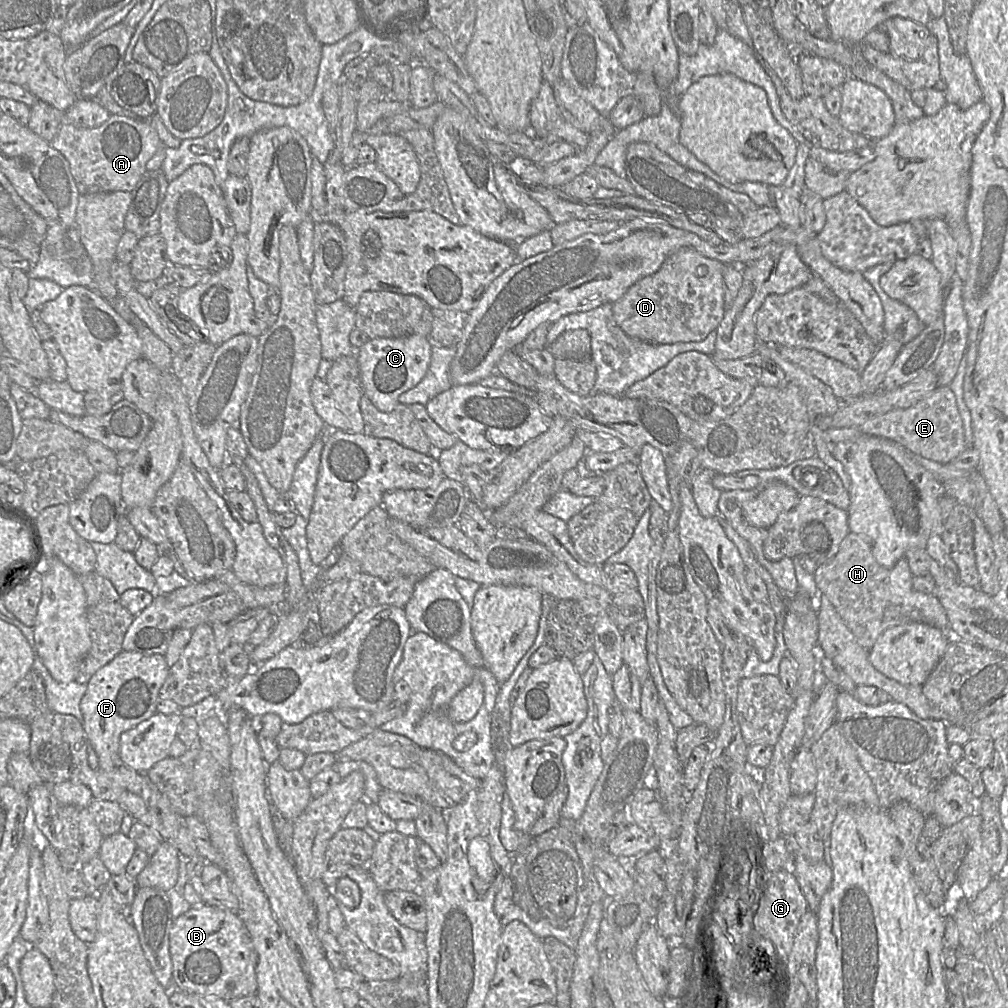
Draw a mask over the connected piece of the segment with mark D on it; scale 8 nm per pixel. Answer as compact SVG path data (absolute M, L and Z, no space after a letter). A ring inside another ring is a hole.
M678 248L658 271L637 281L613 304L614 321L630 337L652 344L703 340L717 329L726 311L724 267L693 248Z

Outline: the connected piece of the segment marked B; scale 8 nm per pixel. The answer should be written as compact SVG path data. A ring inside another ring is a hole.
M208 905L192 906L187 912L175 918L169 934L169 946L173 964L172 983L179 991L227 1001L256 995L258 955L247 928L235 911Z

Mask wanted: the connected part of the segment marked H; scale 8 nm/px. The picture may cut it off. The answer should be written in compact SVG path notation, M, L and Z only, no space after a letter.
M851 532L841 542L836 555L824 564L818 565L814 572L818 592L829 600L859 645L867 650L872 648L877 638L886 629L910 622L929 624L947 635L949 621L944 607L934 594L914 590L913 577L914 575L904 558L893 567L885 568L876 561L867 541Z

